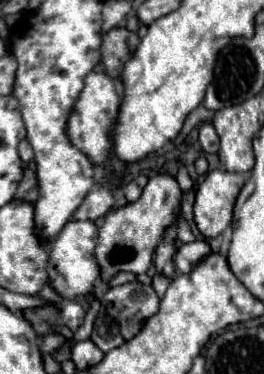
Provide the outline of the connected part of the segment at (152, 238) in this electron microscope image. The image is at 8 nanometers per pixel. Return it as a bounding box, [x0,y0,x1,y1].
[94,174,180,280]

